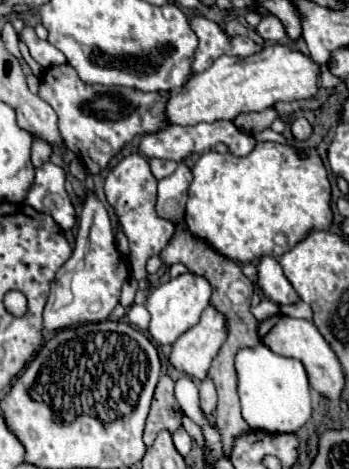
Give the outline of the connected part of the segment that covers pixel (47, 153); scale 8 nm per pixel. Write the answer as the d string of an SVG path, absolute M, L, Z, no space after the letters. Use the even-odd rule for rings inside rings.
M33 139L31 145L31 162L35 168L39 168L43 163L49 161L51 156L51 147L45 145L39 139Z

